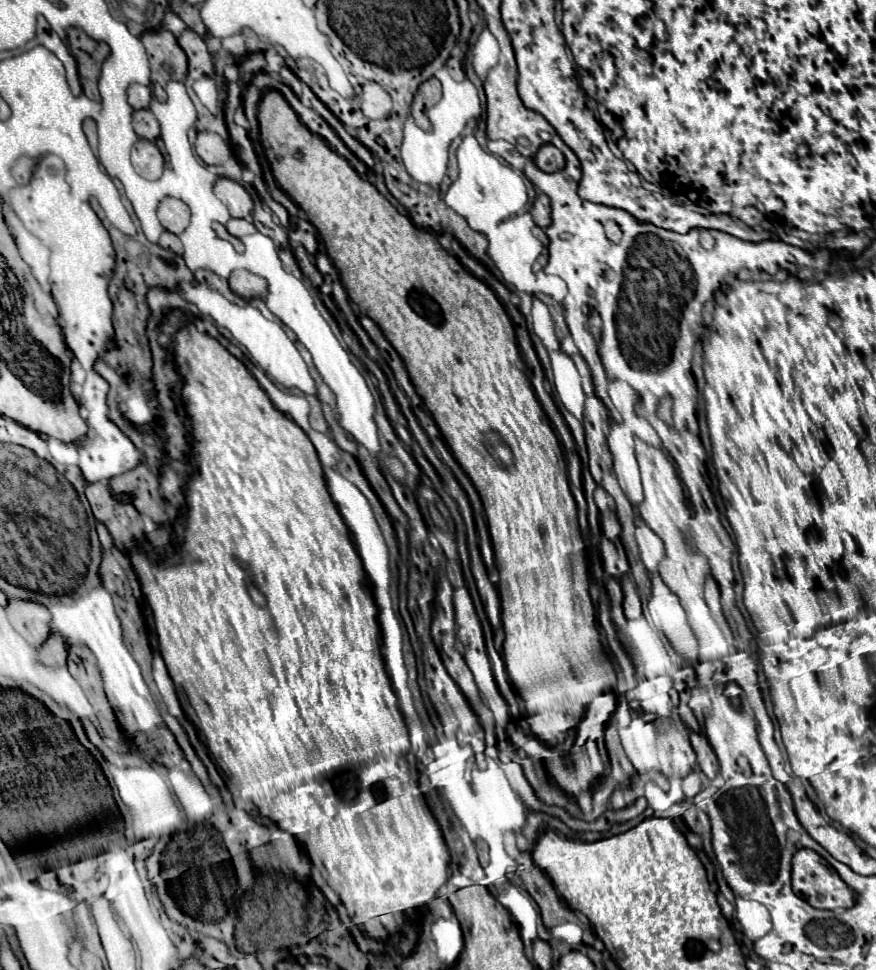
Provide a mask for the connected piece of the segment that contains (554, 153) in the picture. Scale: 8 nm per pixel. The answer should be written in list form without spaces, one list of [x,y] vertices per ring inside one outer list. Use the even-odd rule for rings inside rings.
[[[544,143],[536,153],[536,165],[546,173],[556,173],[564,169],[566,159],[558,147],[554,147],[552,143]]]

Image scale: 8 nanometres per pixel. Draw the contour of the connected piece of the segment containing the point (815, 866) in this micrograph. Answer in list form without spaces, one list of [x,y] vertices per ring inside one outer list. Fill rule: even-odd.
[[[800,849],[794,855],[792,887],[798,897],[818,909],[848,909],[856,903],[856,891],[812,849]]]

